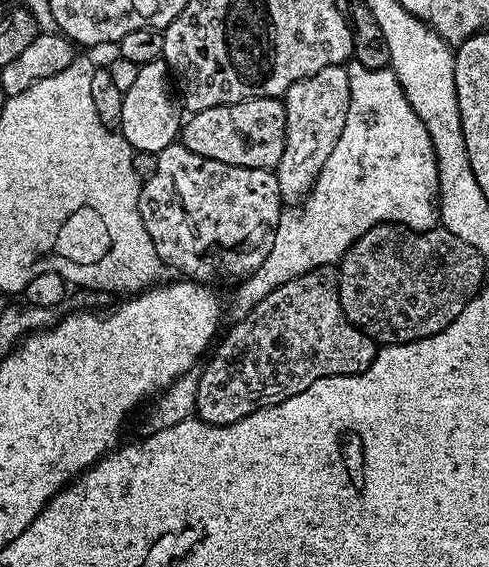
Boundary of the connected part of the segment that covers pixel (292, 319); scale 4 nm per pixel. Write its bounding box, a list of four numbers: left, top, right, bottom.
[195,266,379,426]

